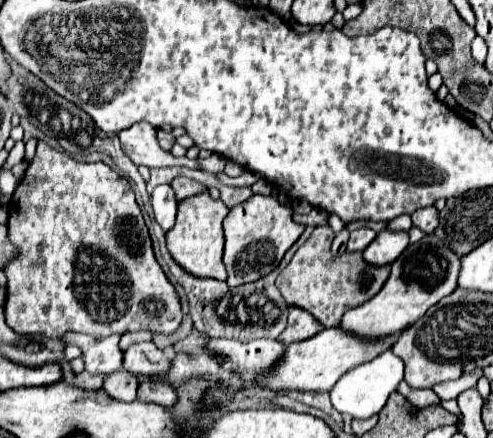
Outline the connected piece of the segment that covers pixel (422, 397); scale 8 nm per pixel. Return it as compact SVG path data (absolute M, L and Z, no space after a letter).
M402 382L402 386L398 388L398 394L402 394L406 400L410 400L418 408L424 408L432 404L440 404L441 402L441 399L434 394L432 389L416 390L416 388L410 388L406 382Z

